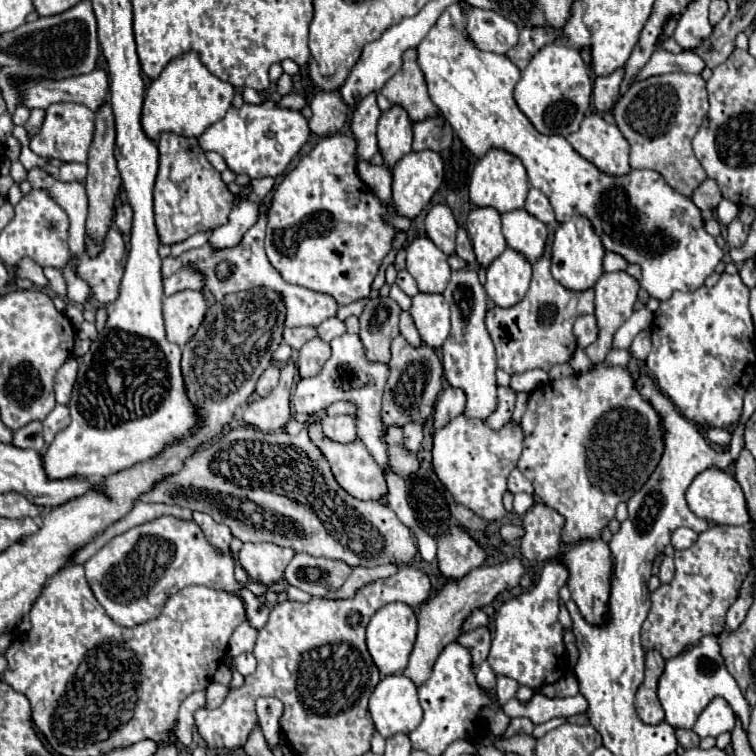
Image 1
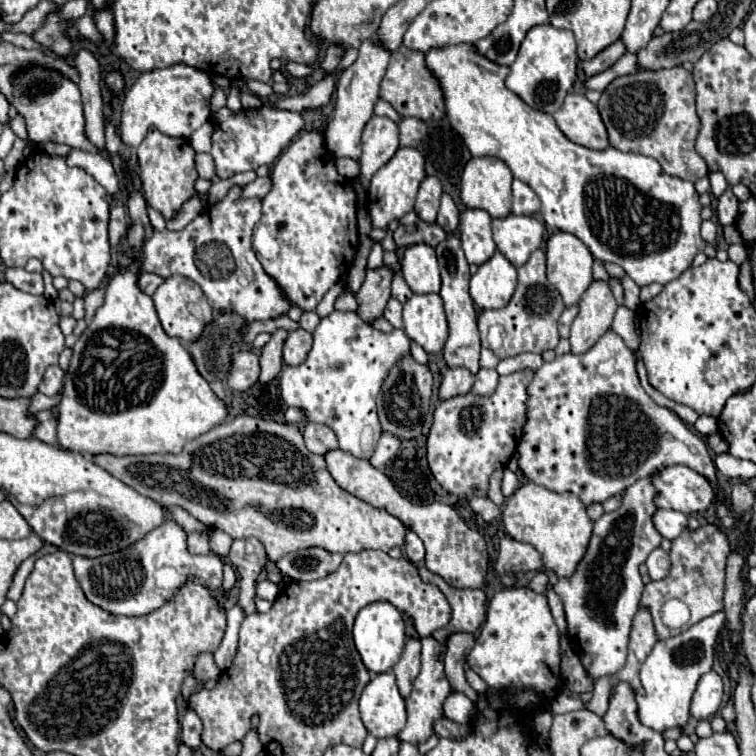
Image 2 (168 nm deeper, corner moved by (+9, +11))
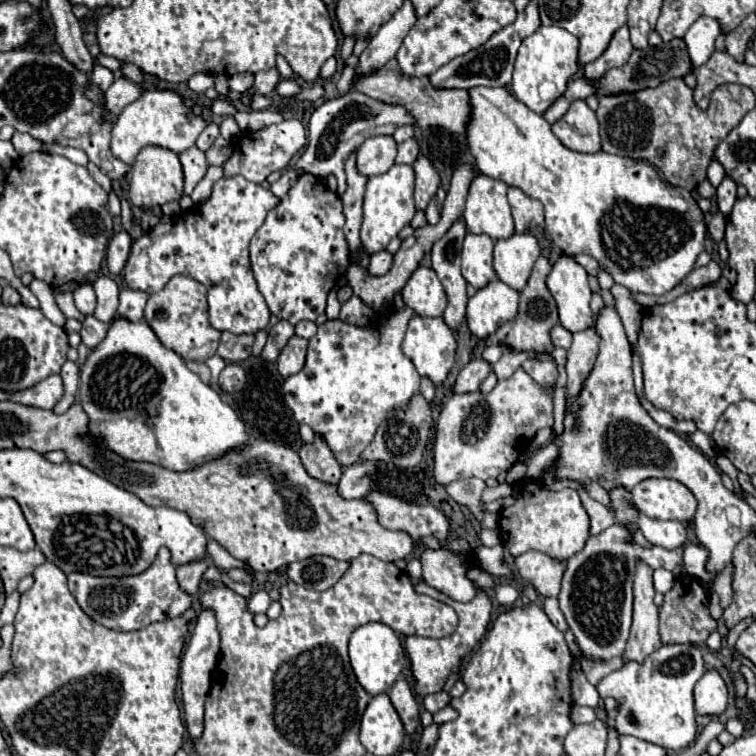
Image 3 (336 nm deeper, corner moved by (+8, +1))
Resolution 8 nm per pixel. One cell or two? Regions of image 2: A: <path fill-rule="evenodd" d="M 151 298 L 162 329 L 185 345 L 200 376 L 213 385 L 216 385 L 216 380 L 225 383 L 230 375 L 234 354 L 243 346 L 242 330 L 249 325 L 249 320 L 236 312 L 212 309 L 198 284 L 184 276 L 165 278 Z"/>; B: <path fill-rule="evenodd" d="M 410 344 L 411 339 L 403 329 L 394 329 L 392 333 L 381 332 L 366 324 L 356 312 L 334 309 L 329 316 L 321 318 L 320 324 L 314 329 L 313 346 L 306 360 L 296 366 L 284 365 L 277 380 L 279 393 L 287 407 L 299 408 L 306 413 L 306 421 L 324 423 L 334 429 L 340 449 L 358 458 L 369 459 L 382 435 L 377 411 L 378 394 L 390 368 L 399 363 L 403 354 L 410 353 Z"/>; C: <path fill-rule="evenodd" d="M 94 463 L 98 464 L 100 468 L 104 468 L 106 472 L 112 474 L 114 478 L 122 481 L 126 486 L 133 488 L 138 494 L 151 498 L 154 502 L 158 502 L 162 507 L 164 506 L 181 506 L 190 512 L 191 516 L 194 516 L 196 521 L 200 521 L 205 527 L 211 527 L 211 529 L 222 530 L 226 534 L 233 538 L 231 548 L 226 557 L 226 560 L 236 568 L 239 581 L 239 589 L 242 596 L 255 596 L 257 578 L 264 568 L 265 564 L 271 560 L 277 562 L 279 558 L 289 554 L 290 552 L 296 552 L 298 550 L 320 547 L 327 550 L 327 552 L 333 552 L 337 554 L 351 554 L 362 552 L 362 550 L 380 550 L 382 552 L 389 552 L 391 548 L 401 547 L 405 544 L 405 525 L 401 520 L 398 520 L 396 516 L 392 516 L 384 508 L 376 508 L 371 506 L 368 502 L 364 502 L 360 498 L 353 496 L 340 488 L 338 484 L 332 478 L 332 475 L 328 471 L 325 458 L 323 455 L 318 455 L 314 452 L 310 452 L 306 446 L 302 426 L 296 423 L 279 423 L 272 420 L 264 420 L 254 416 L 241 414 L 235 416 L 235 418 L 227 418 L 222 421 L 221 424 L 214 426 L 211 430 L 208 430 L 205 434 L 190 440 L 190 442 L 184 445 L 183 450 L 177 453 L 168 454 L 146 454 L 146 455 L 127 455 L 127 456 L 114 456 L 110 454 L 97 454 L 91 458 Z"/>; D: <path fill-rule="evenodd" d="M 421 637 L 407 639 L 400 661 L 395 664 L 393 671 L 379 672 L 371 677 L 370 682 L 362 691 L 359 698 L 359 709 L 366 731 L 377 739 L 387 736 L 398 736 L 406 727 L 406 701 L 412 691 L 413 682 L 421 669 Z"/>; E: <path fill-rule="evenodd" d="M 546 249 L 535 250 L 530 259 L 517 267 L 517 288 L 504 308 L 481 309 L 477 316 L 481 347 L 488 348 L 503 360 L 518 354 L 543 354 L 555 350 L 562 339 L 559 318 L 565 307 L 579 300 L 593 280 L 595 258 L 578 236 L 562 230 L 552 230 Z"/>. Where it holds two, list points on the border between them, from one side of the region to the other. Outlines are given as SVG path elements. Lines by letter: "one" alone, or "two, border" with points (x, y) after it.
A: two, border (213, 309), (212, 319), (202, 328), (201, 333), (184, 344)
B: one
C: two, border (233, 539), (255, 537), (263, 545), (268, 560)
D: two, border (393, 671), (398, 691), (405, 698)
E: two, border (545, 251), (546, 277), (561, 297), (565, 306)

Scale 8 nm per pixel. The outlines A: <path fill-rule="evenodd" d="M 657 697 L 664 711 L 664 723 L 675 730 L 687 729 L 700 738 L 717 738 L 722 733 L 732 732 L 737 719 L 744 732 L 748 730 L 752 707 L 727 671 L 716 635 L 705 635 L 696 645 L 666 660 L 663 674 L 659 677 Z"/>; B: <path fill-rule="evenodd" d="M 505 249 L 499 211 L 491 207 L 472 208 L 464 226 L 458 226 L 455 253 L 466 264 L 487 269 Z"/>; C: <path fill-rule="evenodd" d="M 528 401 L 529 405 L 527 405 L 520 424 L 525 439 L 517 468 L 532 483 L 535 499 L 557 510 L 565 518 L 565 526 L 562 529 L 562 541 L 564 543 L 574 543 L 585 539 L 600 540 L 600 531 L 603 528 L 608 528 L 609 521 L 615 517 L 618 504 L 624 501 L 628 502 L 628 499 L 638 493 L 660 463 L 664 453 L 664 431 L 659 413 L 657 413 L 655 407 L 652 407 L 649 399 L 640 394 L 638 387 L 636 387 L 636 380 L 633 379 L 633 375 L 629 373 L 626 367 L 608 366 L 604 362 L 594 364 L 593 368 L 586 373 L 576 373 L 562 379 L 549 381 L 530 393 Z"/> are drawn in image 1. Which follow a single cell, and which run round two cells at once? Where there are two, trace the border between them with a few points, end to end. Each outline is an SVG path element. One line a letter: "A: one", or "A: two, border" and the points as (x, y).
A: two, border (737, 718), (728, 703), (718, 695), (702, 709), (691, 727), (692, 729)
B: two, border (464, 226), (474, 252), (476, 264)
C: one

